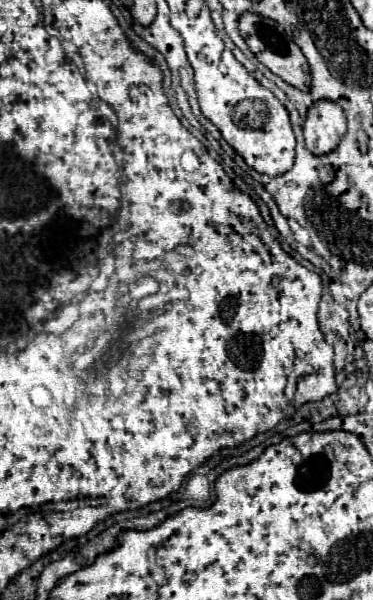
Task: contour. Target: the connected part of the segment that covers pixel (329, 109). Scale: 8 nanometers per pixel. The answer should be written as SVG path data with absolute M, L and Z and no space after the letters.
M330 99L314 101L306 111L302 131L306 147L314 155L332 151L340 143L340 137L346 133L346 117L342 107Z

